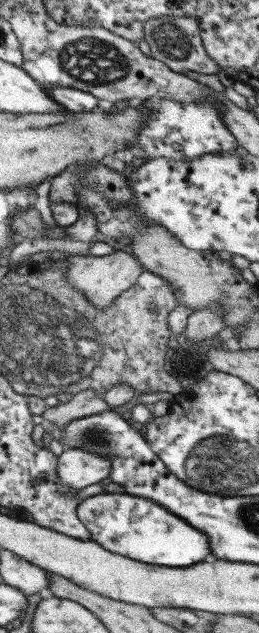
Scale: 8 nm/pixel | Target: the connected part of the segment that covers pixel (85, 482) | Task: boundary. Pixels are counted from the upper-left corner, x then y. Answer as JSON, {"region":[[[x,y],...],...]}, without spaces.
{"region":[[[70,448],[58,457],[59,480],[71,488],[82,489],[108,481],[110,460],[81,448]]]}

